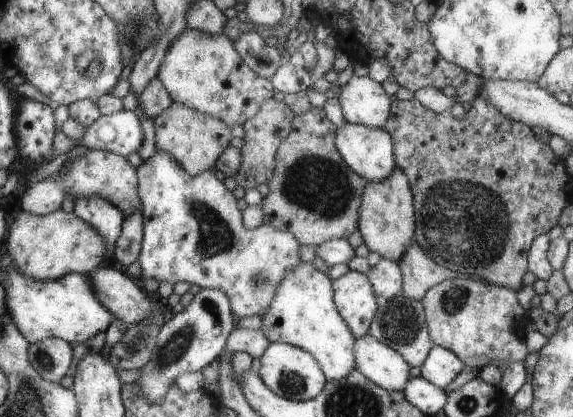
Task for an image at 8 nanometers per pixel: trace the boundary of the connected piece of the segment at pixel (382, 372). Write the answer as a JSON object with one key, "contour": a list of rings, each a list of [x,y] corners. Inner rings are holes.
{"contour":[[[366,333],[355,342],[354,370],[389,391],[401,391],[410,376],[408,362],[398,351]]]}

